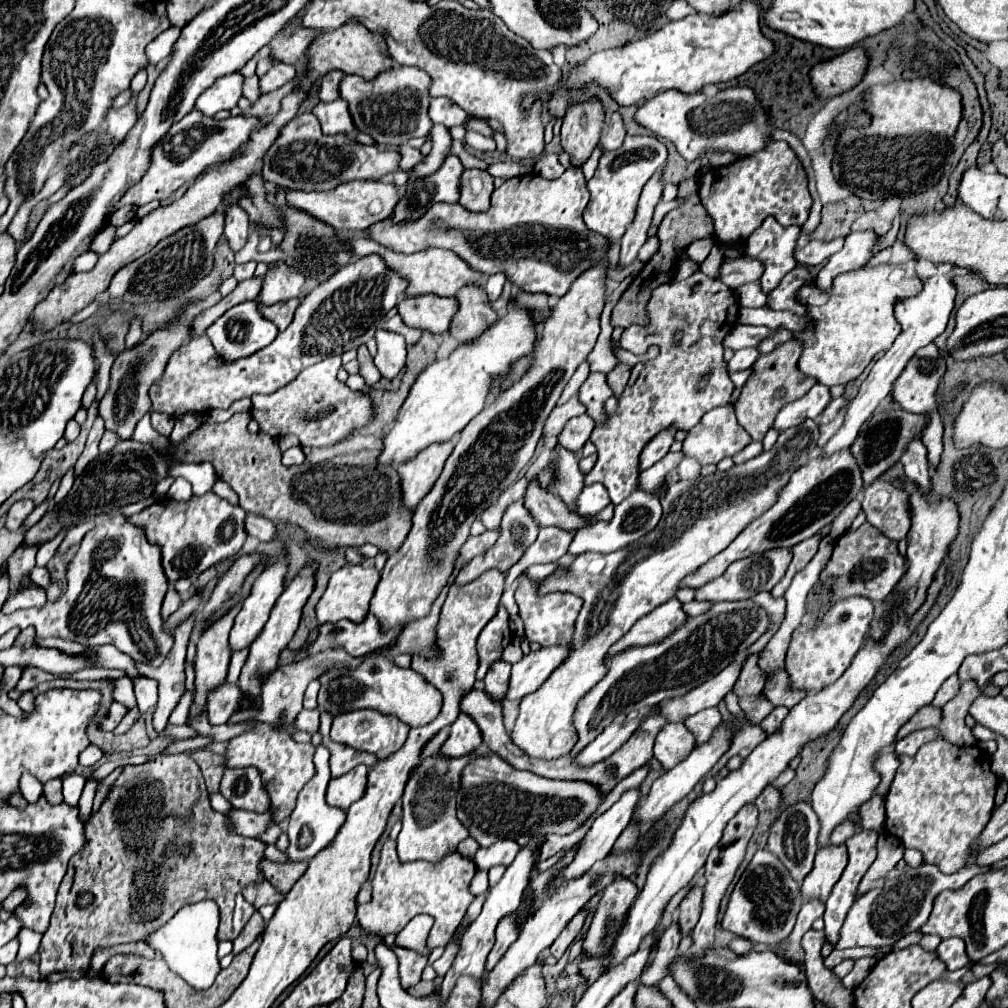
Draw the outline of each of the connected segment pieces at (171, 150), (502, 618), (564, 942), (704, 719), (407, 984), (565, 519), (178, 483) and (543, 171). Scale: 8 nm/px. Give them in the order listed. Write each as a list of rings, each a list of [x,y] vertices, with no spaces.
[[[190,112],[188,116],[172,124],[172,128],[162,136],[162,140],[154,144],[152,156],[150,156],[150,168],[140,178],[140,182],[128,188],[128,192],[120,198],[120,204],[116,204],[112,212],[116,212],[122,206],[132,206],[132,204],[144,206],[152,200],[160,200],[160,202],[168,200],[182,184],[192,182],[208,166],[228,160],[232,152],[236,152],[236,148],[240,148],[240,144],[244,144],[250,132],[260,124],[262,120],[246,118],[242,114],[230,116],[228,120],[214,120],[214,118],[200,116],[200,112]]]
[[[500,606],[496,616],[484,626],[484,632],[478,638],[480,668],[476,672],[476,680],[484,680],[490,666],[502,658],[502,652],[510,642],[512,642],[512,630],[508,626],[508,612],[504,606]]]
[[[580,910],[570,922],[568,926],[562,930],[562,934],[556,938],[556,942],[550,946],[550,952],[554,958],[562,958],[562,954],[568,950],[568,946],[576,940],[576,936],[580,934],[582,926],[584,926],[584,920],[588,916],[588,910]]]
[[[704,710],[704,712],[698,712],[696,716],[690,716],[684,724],[694,734],[696,746],[698,746],[712,738],[712,734],[720,726],[720,722],[722,722],[722,718],[720,718],[718,710]]]
[[[392,948],[394,954],[400,960],[400,986],[404,990],[416,986],[420,982],[420,974],[424,970],[424,966],[428,964],[428,956],[422,956],[414,950],[406,950],[406,948]]]
[[[536,482],[528,486],[526,492],[526,504],[532,516],[536,516],[536,522],[540,526],[558,526],[562,530],[580,530],[586,520],[580,516],[572,516],[570,508],[548,490],[542,490]]]
[[[176,478],[174,484],[170,486],[168,490],[168,496],[174,498],[174,500],[188,500],[192,496],[192,488],[190,488],[190,482],[184,480],[184,478]]]
[[[542,154],[536,162],[534,162],[534,172],[544,176],[544,178],[560,178],[564,174],[564,166],[558,162],[556,154]]]

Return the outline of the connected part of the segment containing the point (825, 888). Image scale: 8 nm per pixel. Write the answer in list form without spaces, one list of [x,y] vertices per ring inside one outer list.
[[[828,844],[822,846],[816,854],[816,864],[812,872],[806,876],[802,884],[802,894],[806,900],[820,898],[828,900],[828,892],[834,888],[834,884],[840,880],[844,868],[848,862],[846,844]]]

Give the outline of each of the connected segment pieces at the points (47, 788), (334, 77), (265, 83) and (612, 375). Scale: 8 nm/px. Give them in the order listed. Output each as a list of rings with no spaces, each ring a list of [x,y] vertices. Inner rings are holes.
[[[54,778],[48,784],[44,784],[44,796],[50,804],[62,804],[62,780]]]
[[[328,72],[326,76],[320,78],[320,88],[318,88],[318,98],[320,100],[334,100],[338,98],[338,80],[344,76],[342,72]]]
[[[274,64],[262,78],[260,78],[260,92],[272,92],[278,90],[280,86],[288,84],[290,80],[296,78],[296,68],[294,66],[284,66],[284,64]]]
[[[616,358],[618,362],[616,362],[616,366],[614,366],[614,370],[610,370],[608,374],[606,374],[606,382],[610,384],[610,388],[614,390],[614,396],[620,396],[622,394],[622,390],[624,390],[624,386],[626,386],[626,382],[628,382],[628,376],[630,376],[630,366],[628,364],[624,364],[620,358]]]

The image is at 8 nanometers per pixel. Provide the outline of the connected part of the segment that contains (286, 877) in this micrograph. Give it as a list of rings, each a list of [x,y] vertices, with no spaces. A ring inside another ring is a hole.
[[[262,860],[260,862],[260,870],[264,872],[262,876],[276,888],[280,890],[282,894],[286,894],[294,884],[296,880],[302,876],[302,872],[306,870],[308,862],[290,862],[290,864],[278,864],[278,862],[272,862],[272,860]]]

